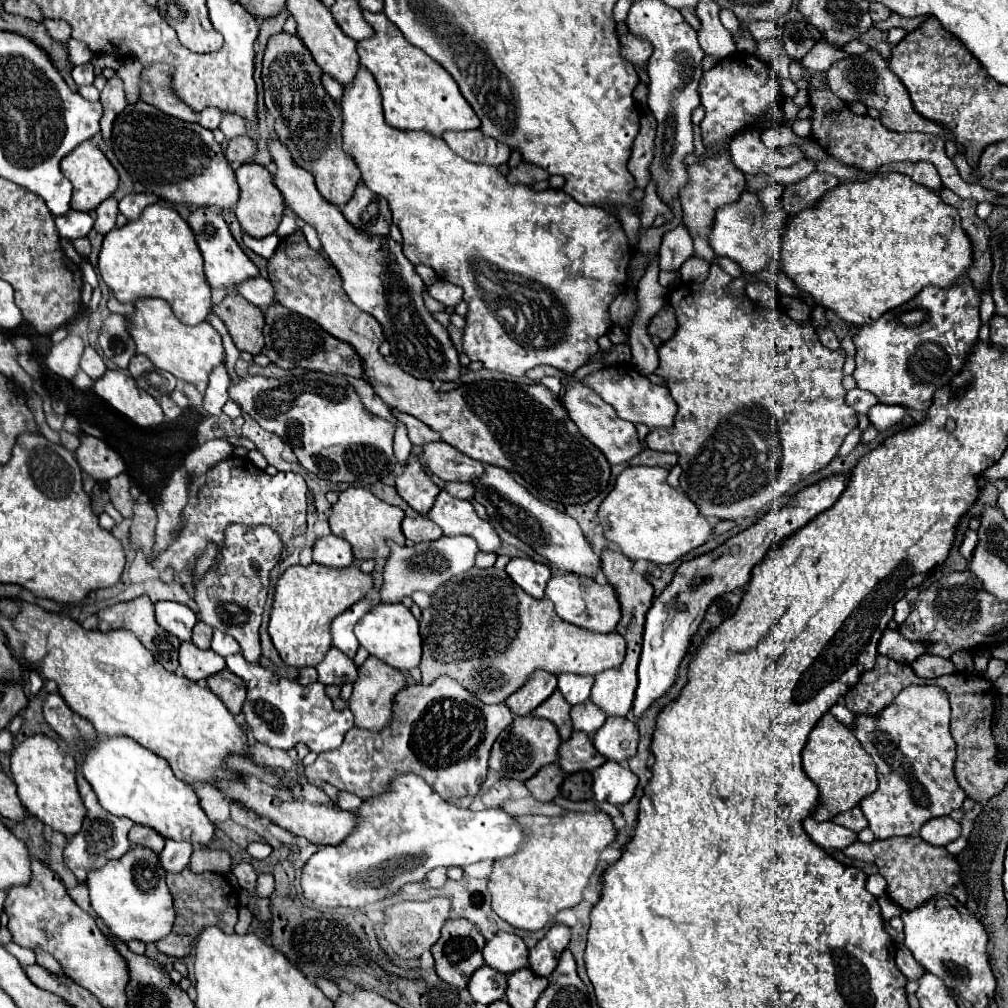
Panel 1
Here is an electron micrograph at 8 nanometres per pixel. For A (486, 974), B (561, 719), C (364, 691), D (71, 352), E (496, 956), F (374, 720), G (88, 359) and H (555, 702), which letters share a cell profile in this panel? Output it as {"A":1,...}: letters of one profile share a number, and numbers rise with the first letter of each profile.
{"A":1,"B":2,"C":3,"D":4,"E":5,"F":3,"G":6,"H":2}

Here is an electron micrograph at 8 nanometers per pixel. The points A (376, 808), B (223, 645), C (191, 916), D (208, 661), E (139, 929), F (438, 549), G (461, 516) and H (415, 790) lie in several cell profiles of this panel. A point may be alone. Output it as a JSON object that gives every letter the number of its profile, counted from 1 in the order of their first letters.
{"A":1,"B":2,"C":3,"D":4,"E":5,"F":6,"G":7,"H":1}

